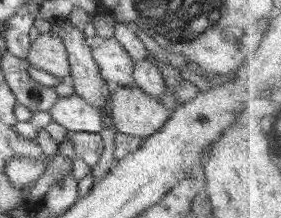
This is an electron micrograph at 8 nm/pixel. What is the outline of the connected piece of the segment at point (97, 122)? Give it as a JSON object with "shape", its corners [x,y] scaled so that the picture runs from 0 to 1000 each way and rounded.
{"shape":[[[238,408],[171,509],[192,560],[256,606],[352,610],[381,564],[370,514]]]}

